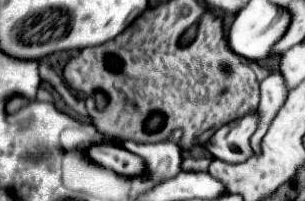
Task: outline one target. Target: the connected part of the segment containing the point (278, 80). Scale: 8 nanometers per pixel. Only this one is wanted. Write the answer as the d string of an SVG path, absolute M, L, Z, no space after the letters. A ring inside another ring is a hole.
M279 73L267 75L261 81L259 91L261 91L261 101L259 101L259 107L261 107L261 125L259 125L259 131L255 131L255 135L251 137L251 147L253 147L255 153L259 153L261 137L265 135L267 125L271 123L277 107L287 99L287 89L285 89L283 77Z

